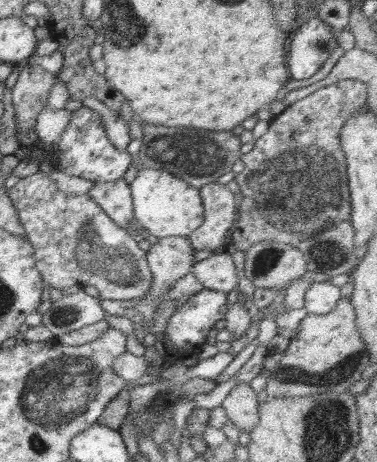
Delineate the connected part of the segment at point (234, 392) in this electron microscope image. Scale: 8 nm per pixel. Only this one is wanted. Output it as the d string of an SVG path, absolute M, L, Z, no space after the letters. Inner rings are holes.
M236 384L224 399L222 407L226 410L228 420L240 431L249 433L258 425L259 402L250 384Z

